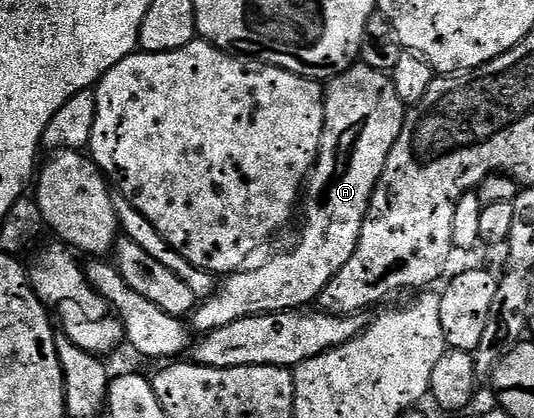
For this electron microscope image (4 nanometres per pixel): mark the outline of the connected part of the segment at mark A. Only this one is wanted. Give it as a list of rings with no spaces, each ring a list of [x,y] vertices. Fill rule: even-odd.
[[[361,62],[333,77],[324,95],[324,130],[318,159],[304,185],[304,199],[300,204],[302,233],[298,241],[286,253],[278,252],[255,268],[246,266],[229,273],[223,279],[226,281],[223,284],[221,281],[214,293],[190,313],[188,324],[195,333],[208,333],[245,316],[305,309],[317,301],[324,286],[328,286],[328,282],[344,270],[348,258],[356,254],[370,199],[380,182],[384,162],[388,162],[388,154],[392,154],[392,146],[396,146],[396,138],[400,138],[408,108],[387,73]]]

